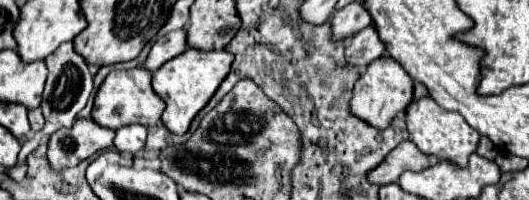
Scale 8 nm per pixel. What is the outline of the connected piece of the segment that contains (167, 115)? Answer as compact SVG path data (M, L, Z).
M186 49L178 57L166 61L158 71L152 73L152 87L164 99L166 109L162 113L162 123L174 135L184 135L196 117L196 113L206 107L220 83L230 73L232 55L228 51L194 51Z

